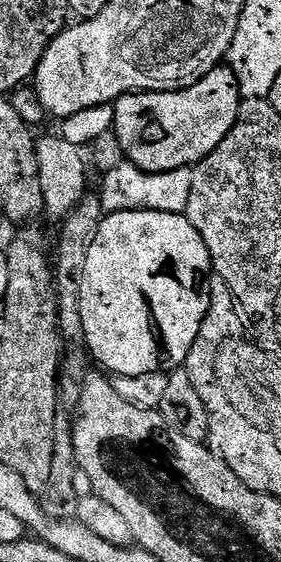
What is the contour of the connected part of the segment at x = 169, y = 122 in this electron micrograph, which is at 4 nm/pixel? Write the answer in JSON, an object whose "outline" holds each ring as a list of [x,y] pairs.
{"outline":[[[220,65],[181,91],[141,91],[115,100],[115,126],[123,158],[140,172],[156,175],[200,163],[233,129],[241,96],[230,66]]]}

